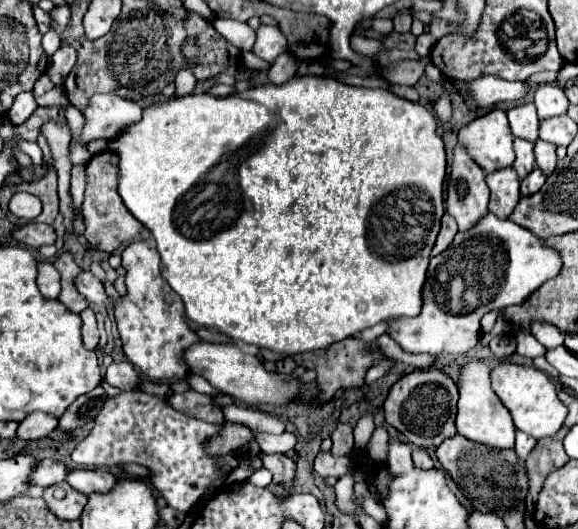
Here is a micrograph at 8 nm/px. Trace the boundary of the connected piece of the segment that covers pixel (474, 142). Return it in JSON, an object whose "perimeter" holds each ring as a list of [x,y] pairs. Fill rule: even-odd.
{"perimeter":[[[493,109],[461,127],[459,141],[485,173],[511,167],[515,161],[513,133],[503,109]]]}

